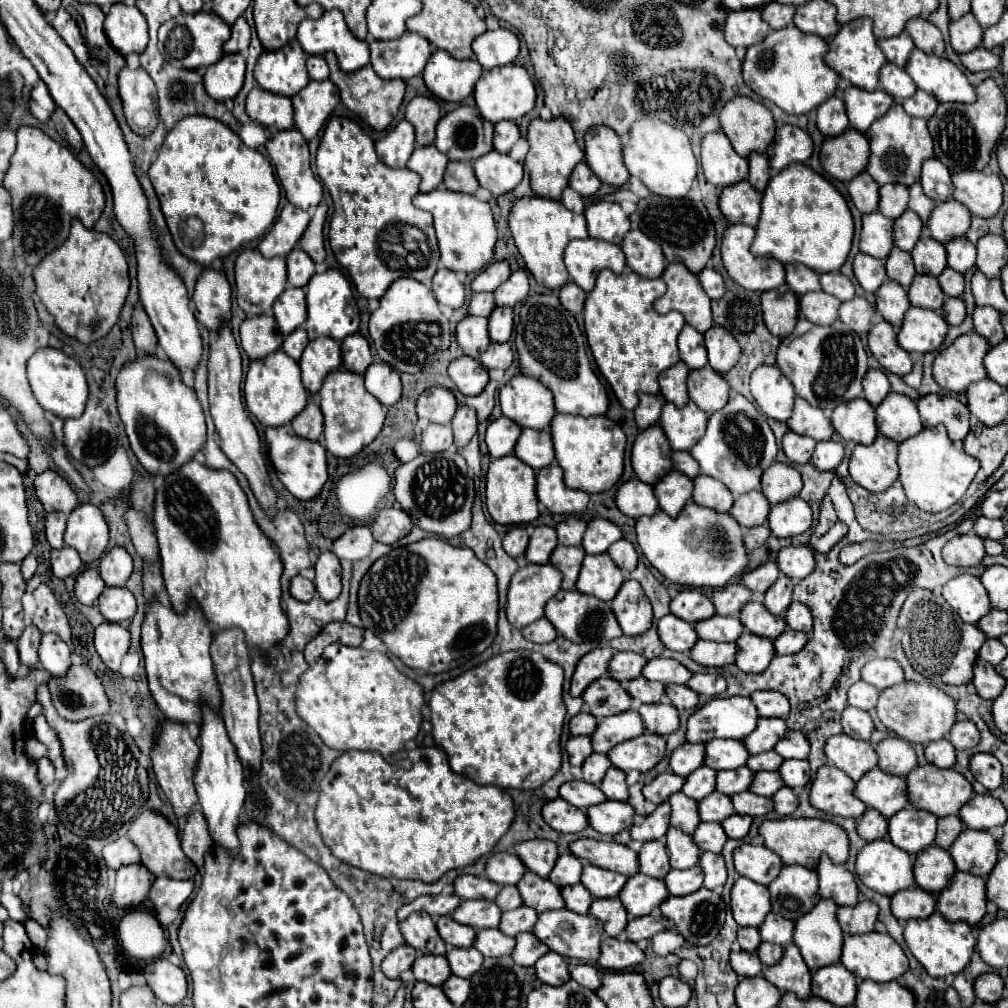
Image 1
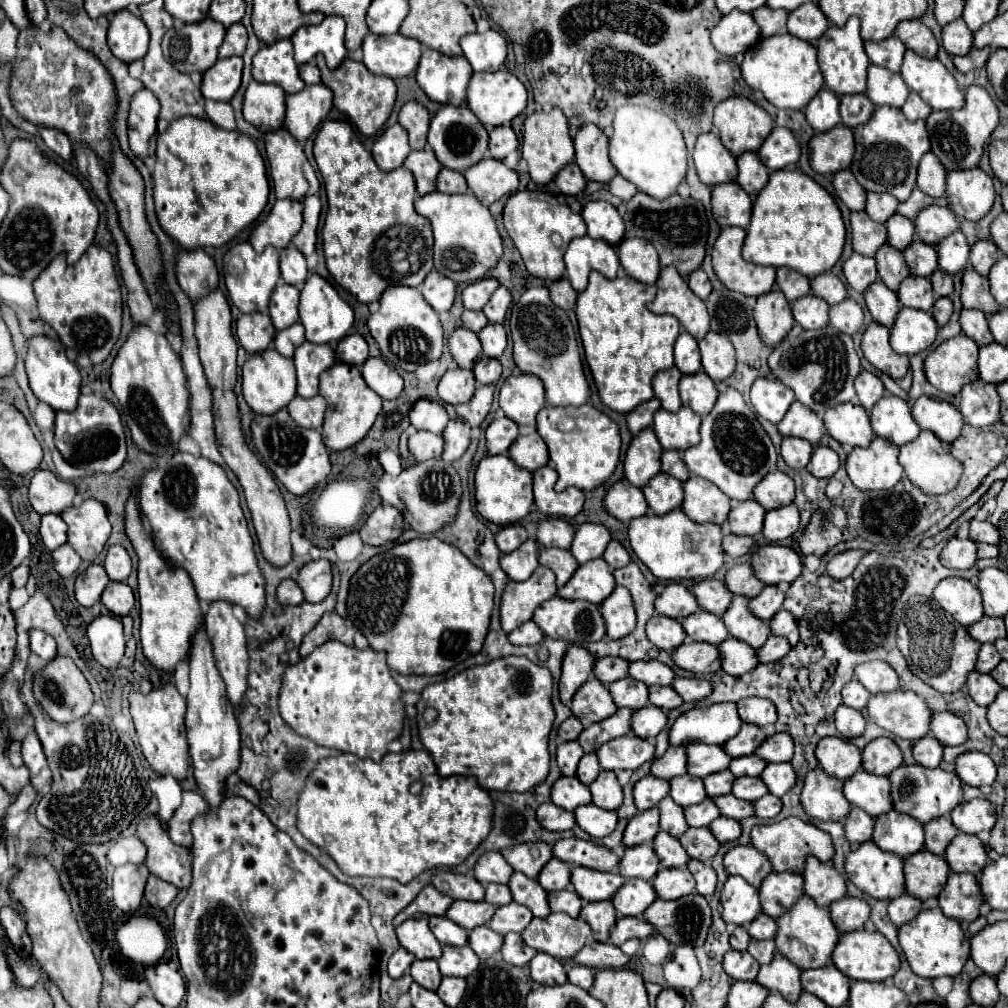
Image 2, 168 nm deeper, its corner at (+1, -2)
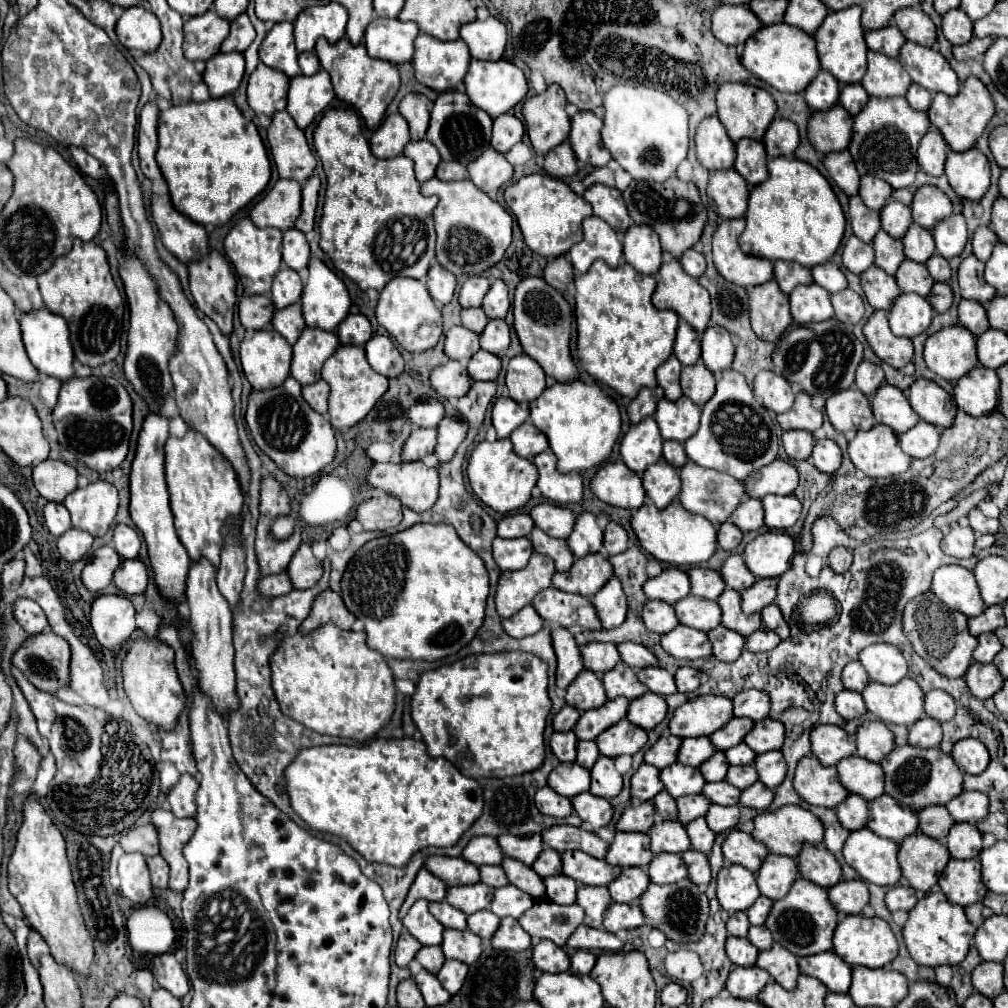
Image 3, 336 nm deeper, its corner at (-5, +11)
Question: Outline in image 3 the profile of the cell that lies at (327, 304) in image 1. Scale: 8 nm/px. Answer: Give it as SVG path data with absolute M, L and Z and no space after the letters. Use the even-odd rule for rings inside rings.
M312 256L308 264L310 276L302 292L302 312L306 326L336 330L338 324L350 314L350 294L344 282L324 264Z

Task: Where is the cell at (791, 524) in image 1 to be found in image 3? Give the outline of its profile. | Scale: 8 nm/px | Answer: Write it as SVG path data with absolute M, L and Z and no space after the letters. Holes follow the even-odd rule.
M770 494L762 498L762 506L766 512L764 522L772 530L784 530L784 528L794 526L802 512L802 504L794 494L788 494L788 496Z

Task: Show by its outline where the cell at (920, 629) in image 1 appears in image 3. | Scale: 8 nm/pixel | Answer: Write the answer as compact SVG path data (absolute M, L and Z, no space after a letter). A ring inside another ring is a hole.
M932 592L920 594L906 604L904 634L912 642L916 654L946 678L962 678L972 664L972 652L978 646L978 640L968 632L968 618L956 610L948 610Z

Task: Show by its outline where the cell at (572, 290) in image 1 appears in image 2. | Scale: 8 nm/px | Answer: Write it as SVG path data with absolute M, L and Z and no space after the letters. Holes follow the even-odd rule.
M566 277L550 283L550 285L548 285L548 291L550 291L552 301L554 301L558 307L562 307L562 309L572 309L572 307L576 305L578 293L572 289L572 285L568 283Z

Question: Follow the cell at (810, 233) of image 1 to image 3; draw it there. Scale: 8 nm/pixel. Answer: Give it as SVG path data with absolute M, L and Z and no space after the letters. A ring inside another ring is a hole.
M770 158L770 178L752 188L746 212L746 230L738 244L746 254L768 260L792 260L806 268L828 262L838 250L846 218L828 180L808 162L798 158Z

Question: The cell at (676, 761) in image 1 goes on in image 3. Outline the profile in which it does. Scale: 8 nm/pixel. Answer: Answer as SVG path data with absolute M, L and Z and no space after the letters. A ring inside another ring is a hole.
M662 734L662 738L646 752L644 756L644 762L656 766L656 768L666 768L670 764L676 762L676 756L678 756L678 750L680 750L680 744L682 744L682 738L678 736L672 736L672 734Z

